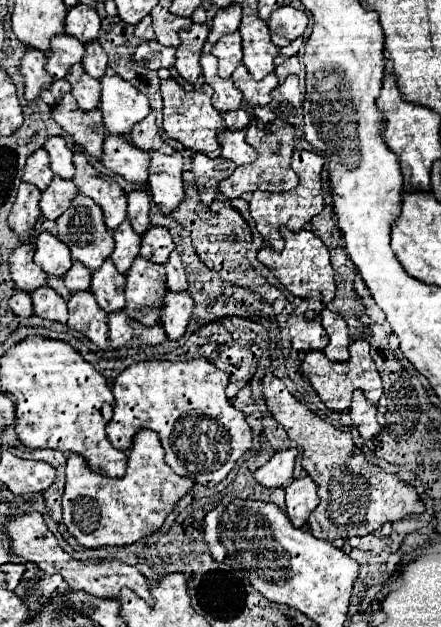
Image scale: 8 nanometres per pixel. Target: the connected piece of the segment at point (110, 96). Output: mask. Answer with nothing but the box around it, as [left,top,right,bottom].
[100,72,148,134]

